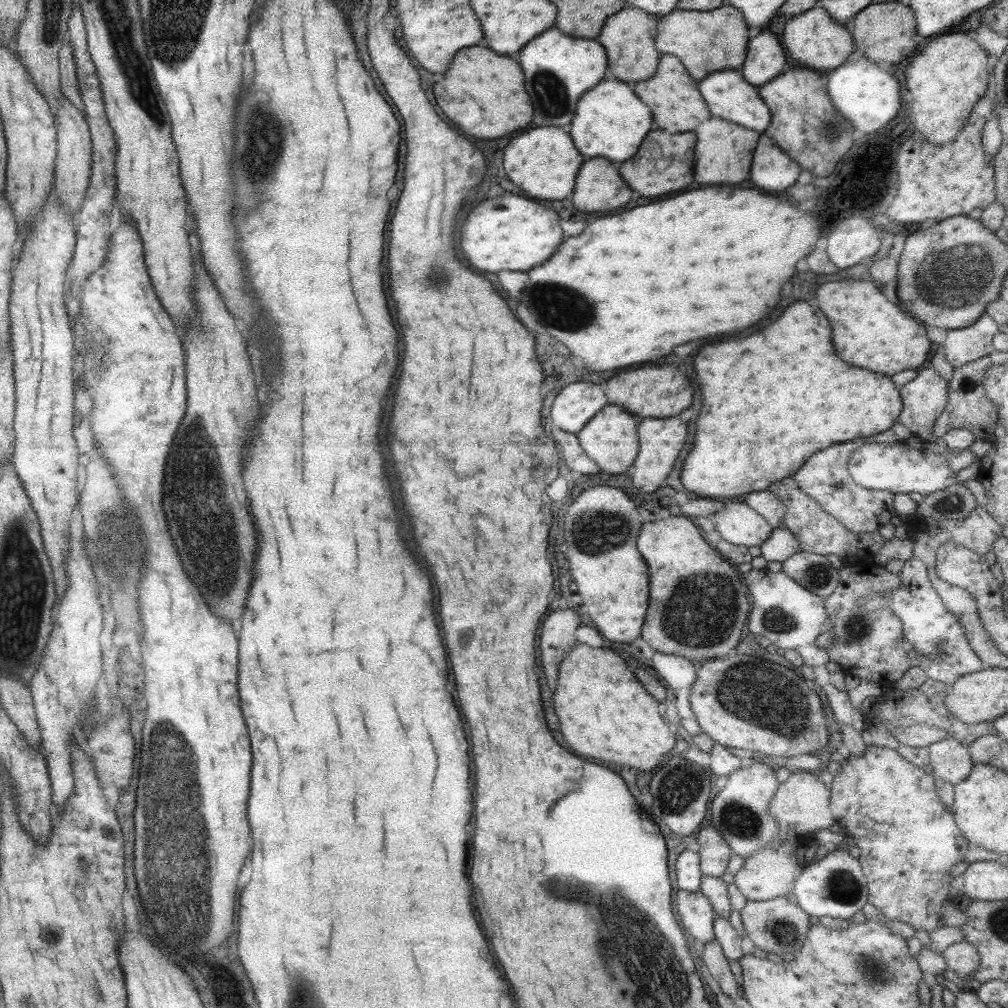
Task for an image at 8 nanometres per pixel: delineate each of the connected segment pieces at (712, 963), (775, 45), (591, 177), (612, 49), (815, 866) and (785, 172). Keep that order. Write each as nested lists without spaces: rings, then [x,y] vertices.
[[[715,938],[710,942],[705,942],[702,954],[703,961],[709,968],[711,975],[717,980],[718,989],[735,1002],[741,988],[736,982],[736,977],[729,965],[729,958],[726,958],[723,953],[721,944]]]
[[[764,30],[748,43],[742,74],[750,84],[758,87],[782,74],[784,64],[786,56],[778,36],[772,30]]]
[[[592,158],[580,168],[574,206],[582,212],[602,212],[622,208],[632,200],[632,190],[622,180],[618,168],[606,158]]]
[[[626,8],[620,10],[618,14],[612,14],[604,28],[602,34],[598,36],[598,40],[604,44],[608,58],[610,58],[610,70],[616,74],[616,78],[624,80],[624,82],[640,82],[646,78],[652,78],[656,74],[658,68],[658,60],[660,60],[660,52],[654,46],[657,38],[657,26],[659,17],[657,15],[646,14],[644,10],[634,8]]]
[[[834,847],[820,861],[803,866],[802,874],[795,880],[791,899],[810,916],[831,916],[850,921],[856,912],[869,903],[867,878],[858,859],[848,851]]]
[[[765,132],[759,136],[751,166],[751,176],[756,186],[782,192],[792,186],[801,173],[801,166],[792,160]]]

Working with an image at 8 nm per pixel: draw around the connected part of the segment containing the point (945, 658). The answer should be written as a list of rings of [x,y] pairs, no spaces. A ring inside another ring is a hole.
[[[915,557],[910,558],[898,576],[900,586],[892,590],[888,598],[872,596],[863,604],[863,608],[868,612],[876,612],[883,606],[889,606],[894,616],[901,618],[906,645],[916,649],[918,666],[928,678],[953,685],[961,676],[982,670],[984,665],[970,647],[964,627],[958,617],[945,607],[943,600],[934,590],[928,577],[927,566]]]

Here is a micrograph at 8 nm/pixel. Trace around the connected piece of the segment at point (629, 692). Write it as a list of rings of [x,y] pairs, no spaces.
[[[582,642],[574,644],[560,664],[554,706],[566,742],[584,756],[652,770],[676,742],[670,726],[658,714],[658,702],[644,690],[613,646],[598,649]]]

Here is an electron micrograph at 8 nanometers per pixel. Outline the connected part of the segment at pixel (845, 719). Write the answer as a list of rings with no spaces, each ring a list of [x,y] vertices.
[[[832,683],[824,684],[822,687],[826,698],[833,710],[833,716],[838,723],[853,726],[858,730],[864,730],[866,710],[854,708],[850,700],[850,692],[838,690]]]

